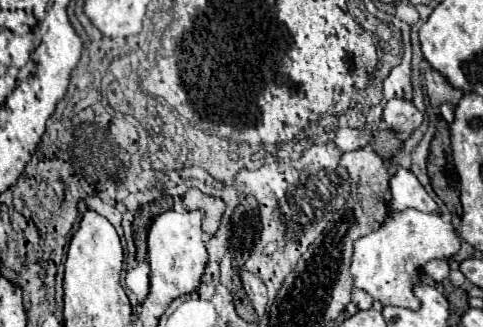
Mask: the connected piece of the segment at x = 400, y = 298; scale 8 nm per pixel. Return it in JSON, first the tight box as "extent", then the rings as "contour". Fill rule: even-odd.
{"extent":[351,210,459,310],"contour":[[[419,210],[391,212],[387,220],[371,234],[355,240],[351,276],[355,288],[365,290],[383,306],[401,306],[419,310],[421,302],[415,298],[413,288],[421,284],[423,264],[435,258],[449,258],[459,250],[459,240],[451,222],[445,222],[439,214],[427,214]]]}

